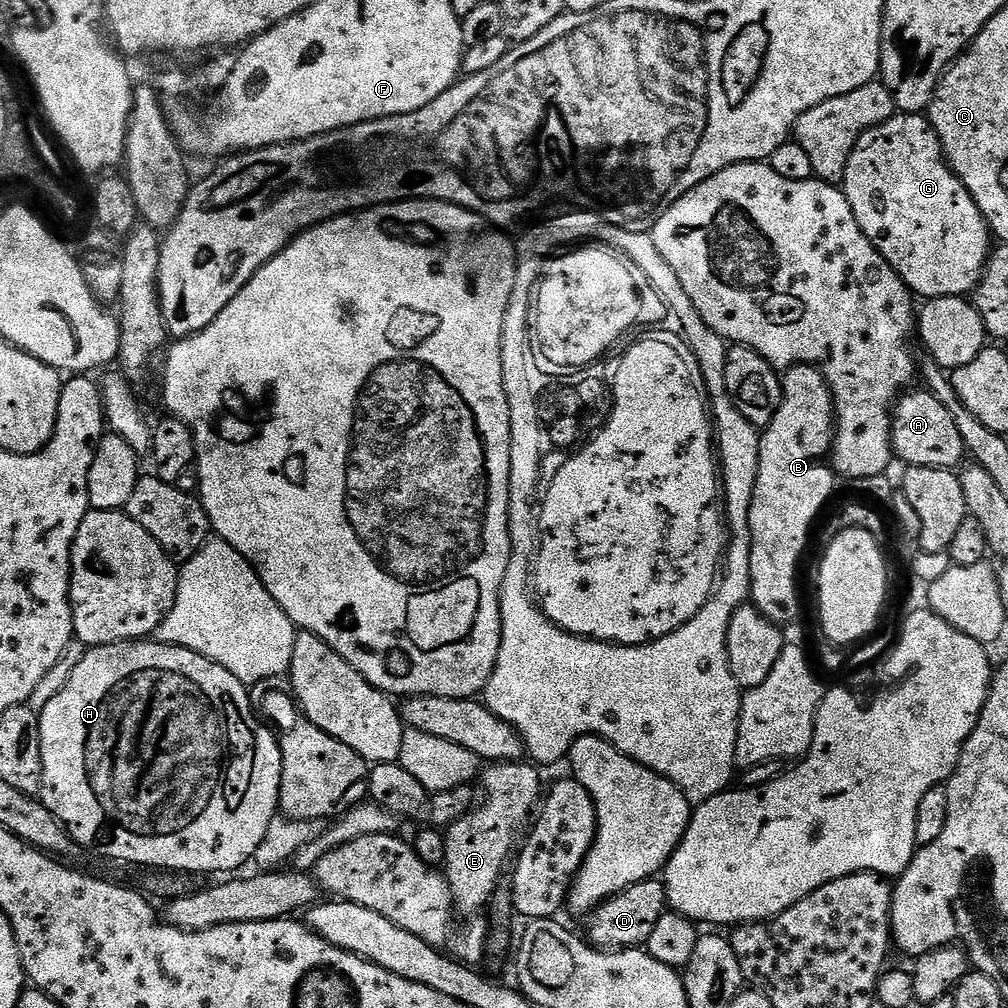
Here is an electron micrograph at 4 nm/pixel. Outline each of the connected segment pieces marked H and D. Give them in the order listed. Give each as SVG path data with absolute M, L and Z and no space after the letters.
M152 638L123 640L117 644L97 644L89 647L85 651L82 662L78 662L78 666L74 666L74 674L70 674L70 682L66 682L66 686L62 686L62 690L52 701L46 702L46 706L38 715L40 718L40 741L42 742L42 786L38 799L41 804L46 806L46 810L50 810L50 814L54 814L54 818L58 818L64 823L65 830L71 834L74 842L79 844L81 849L88 851L89 848L90 851L97 852L100 856L109 856L112 860L125 860L128 864L145 864L148 870L167 870L181 874L193 874L192 872L228 872L224 874L232 874L235 873L232 872L235 868L242 867L247 860L249 863L255 857L258 846L262 846L262 838L266 838L266 829L269 828L272 819L278 815L280 779L282 778L282 754L280 753L279 739L275 735L272 737L273 729L256 716L246 685L238 678L234 678L234 674L230 674L230 670L210 662L210 658L206 658L194 650L186 650L173 644L162 644Z
M653 878L632 884L617 896L611 896L603 904L599 904L586 917L588 923L588 944L603 950L639 949L647 945L650 933L658 918L662 918L668 908L668 899L663 879Z

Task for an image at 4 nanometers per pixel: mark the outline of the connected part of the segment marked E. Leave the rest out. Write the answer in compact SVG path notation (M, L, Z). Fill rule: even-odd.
M520 760L489 763L482 772L484 801L481 804L479 801L472 811L458 818L458 822L454 822L444 832L446 854L442 871L450 886L455 911L461 917L475 917L483 913L480 912L483 908L485 911L491 905L496 887L505 879L506 869L513 859L517 847L516 835L525 831L541 803L541 769L535 763L524 763Z

